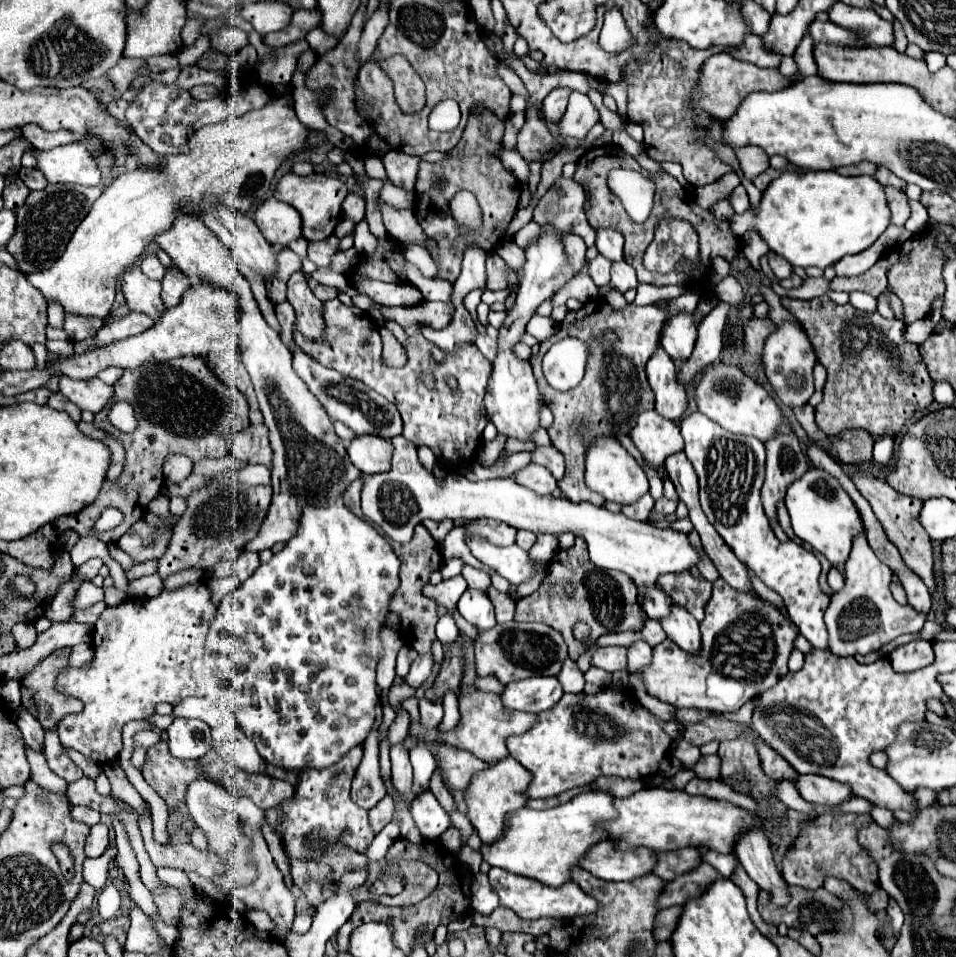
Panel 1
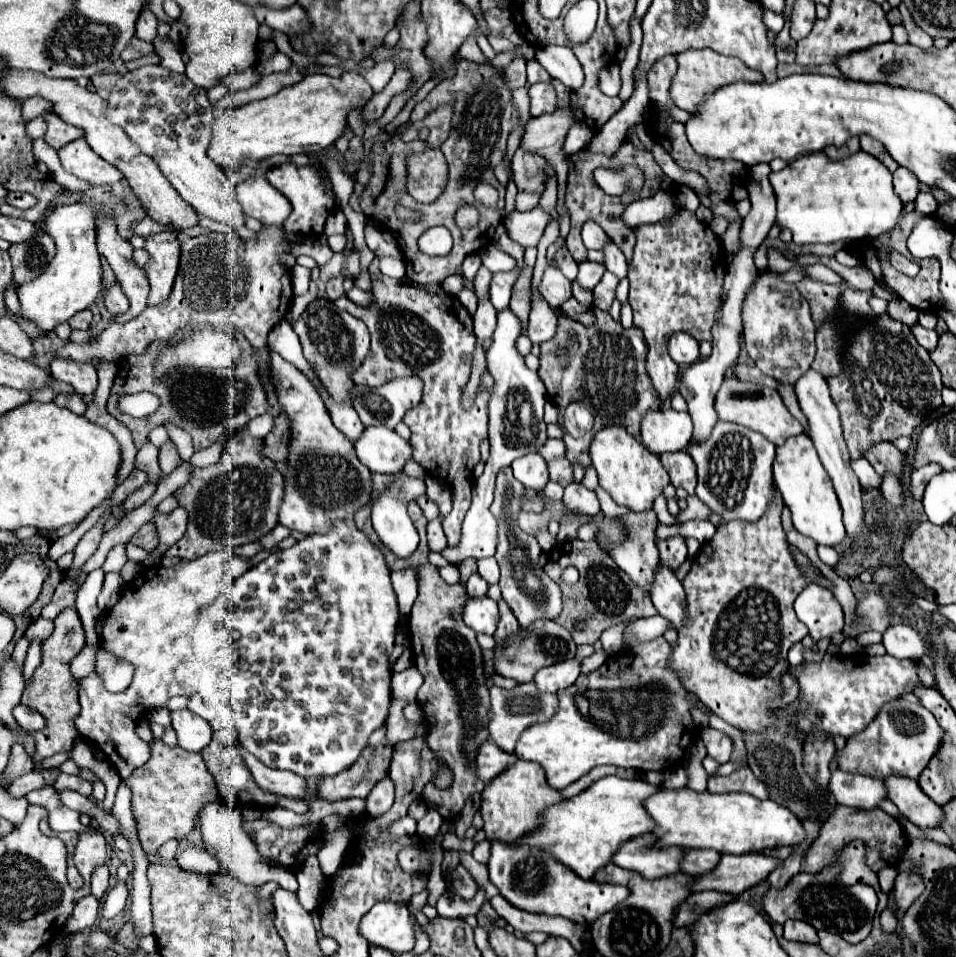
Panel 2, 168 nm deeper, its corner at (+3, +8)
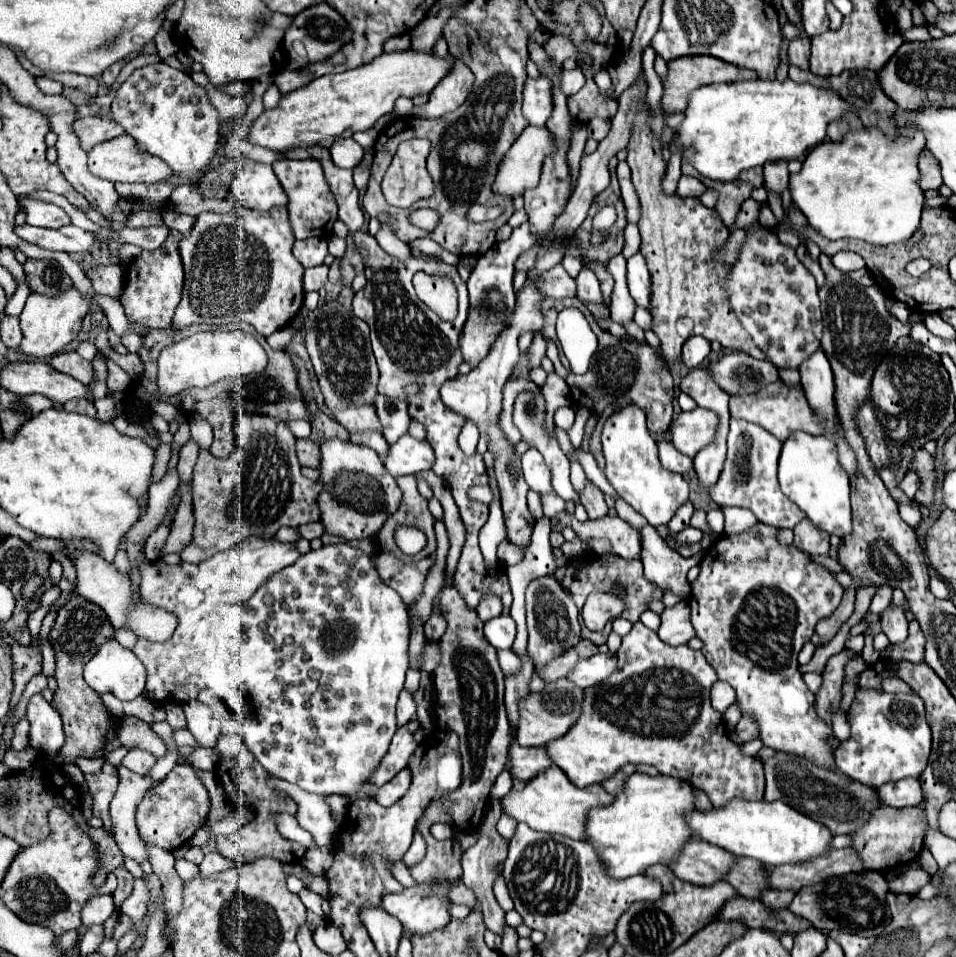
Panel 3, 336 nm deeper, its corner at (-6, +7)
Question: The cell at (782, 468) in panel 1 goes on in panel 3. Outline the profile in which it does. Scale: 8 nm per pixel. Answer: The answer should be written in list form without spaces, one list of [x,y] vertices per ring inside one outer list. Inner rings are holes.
[[[764,523],[738,535],[722,535],[712,543],[702,557],[698,579],[692,581],[692,599],[698,607],[698,613],[692,613],[692,625],[696,635],[704,641],[702,653],[718,673],[718,679],[730,683],[736,691],[740,711],[756,717],[760,739],[766,747],[808,757],[808,761],[816,761],[822,769],[838,769],[832,747],[836,735],[832,727],[816,715],[814,693],[802,681],[796,657],[814,635],[818,621],[836,611],[842,591],[842,585],[826,567],[814,563],[794,545],[782,547],[776,541],[776,527]]]

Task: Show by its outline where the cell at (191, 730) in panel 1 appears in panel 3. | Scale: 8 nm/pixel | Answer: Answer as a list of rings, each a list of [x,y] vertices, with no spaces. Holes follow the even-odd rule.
[[[192,699],[182,703],[182,709],[188,719],[188,729],[192,731],[196,741],[204,747],[214,747],[220,735],[220,721],[212,717],[210,707]]]

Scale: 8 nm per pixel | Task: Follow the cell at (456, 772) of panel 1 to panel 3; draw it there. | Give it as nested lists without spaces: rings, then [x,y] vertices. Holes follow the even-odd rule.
[[[512,743],[508,753],[510,761],[506,765],[506,771],[510,771],[522,781],[530,781],[530,777],[536,777],[536,773],[542,773],[544,769],[554,765],[544,747],[522,747]]]

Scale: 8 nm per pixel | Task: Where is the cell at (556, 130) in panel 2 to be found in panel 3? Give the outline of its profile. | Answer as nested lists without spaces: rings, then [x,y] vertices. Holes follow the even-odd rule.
[[[528,125],[522,135],[516,139],[512,149],[504,155],[504,161],[500,161],[500,171],[496,173],[496,181],[492,183],[492,191],[502,197],[518,197],[524,195],[524,191],[538,185],[540,179],[540,165],[546,155],[552,155],[556,151],[552,135],[546,127],[532,127]]]

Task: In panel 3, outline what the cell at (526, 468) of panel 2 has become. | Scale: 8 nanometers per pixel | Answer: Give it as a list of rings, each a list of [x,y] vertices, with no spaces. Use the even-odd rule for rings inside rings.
[[[530,449],[522,455],[522,471],[524,471],[524,479],[532,491],[536,491],[536,493],[552,491],[550,471],[544,463],[544,457],[540,457],[540,453],[536,449]]]

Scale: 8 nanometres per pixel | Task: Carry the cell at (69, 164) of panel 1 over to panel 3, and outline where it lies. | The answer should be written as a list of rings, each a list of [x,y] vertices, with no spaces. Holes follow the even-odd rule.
[[[122,135],[122,137],[116,137],[112,141],[100,143],[92,151],[88,151],[88,169],[94,175],[108,179],[112,183],[116,183],[116,181],[122,181],[122,183],[158,183],[158,181],[170,179],[174,175],[164,161],[142,151],[130,135]]]

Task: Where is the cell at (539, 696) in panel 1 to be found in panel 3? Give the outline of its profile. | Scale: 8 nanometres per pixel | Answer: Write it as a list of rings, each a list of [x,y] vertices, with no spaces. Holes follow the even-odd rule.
[[[598,653],[590,659],[580,661],[574,671],[568,675],[570,681],[574,681],[578,687],[592,687],[604,679],[608,679],[616,671],[616,653]]]

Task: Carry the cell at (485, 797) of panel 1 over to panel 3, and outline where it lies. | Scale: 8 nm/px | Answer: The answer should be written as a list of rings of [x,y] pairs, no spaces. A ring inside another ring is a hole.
[[[552,765],[550,769],[542,771],[538,777],[526,783],[522,791],[508,793],[502,799],[502,811],[512,815],[516,821],[528,823],[534,831],[542,833],[558,833],[576,841],[584,841],[584,821],[588,821],[588,813],[594,807],[610,805],[614,801],[614,795],[606,793],[602,785],[590,785],[590,787],[576,787],[568,781],[566,773]]]

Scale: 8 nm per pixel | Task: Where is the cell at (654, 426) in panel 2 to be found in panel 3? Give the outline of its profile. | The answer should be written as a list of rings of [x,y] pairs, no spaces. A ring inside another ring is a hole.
[[[696,407],[694,411],[680,413],[680,417],[670,427],[670,441],[680,453],[696,457],[700,449],[712,443],[712,435],[716,433],[716,423],[720,421],[716,413],[712,413],[710,409]]]

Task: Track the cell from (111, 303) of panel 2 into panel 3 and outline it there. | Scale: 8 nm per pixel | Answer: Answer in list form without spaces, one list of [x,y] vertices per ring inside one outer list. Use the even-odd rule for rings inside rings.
[[[90,265],[86,267],[86,277],[92,281],[94,289],[102,295],[120,297],[124,291],[124,267],[122,265]]]

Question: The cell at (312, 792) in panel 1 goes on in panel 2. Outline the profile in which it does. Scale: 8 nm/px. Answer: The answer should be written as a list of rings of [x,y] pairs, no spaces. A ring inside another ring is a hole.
[[[385,728],[371,734],[369,744],[351,768],[335,776],[321,778],[317,786],[317,800],[337,802],[347,798],[365,798],[371,788],[387,774],[391,760],[391,746],[385,744]]]

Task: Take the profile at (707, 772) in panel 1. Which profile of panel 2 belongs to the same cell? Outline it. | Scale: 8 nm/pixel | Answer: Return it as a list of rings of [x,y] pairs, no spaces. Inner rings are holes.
[[[703,728],[703,742],[705,742],[705,748],[707,748],[707,754],[717,760],[719,764],[725,764],[729,762],[729,756],[731,756],[731,750],[733,750],[733,744],[731,744],[731,738],[719,730],[713,730],[713,728]]]

